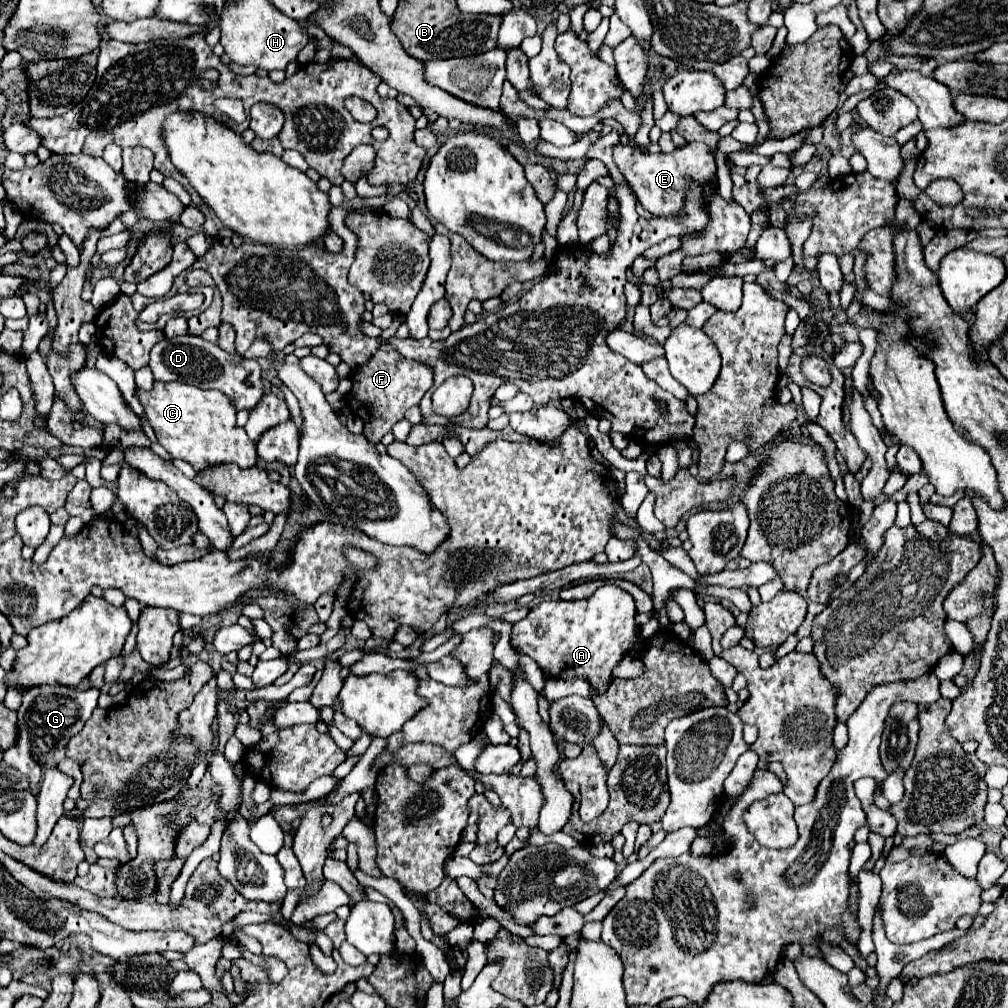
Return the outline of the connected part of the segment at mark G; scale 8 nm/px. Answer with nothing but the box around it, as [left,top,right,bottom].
[3,686,101,794]

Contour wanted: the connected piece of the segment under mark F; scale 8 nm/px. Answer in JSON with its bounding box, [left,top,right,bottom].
[349,346,433,444]

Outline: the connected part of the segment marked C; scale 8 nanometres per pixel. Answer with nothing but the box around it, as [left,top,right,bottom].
[137,382,257,472]

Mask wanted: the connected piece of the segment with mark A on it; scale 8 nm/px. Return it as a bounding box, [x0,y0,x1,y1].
[511,584,639,698]

